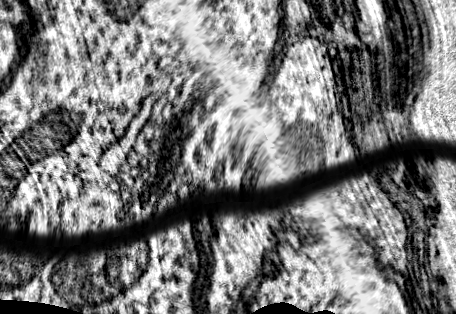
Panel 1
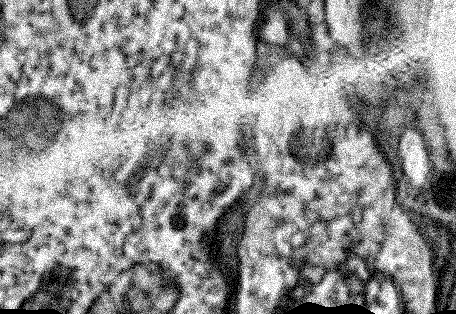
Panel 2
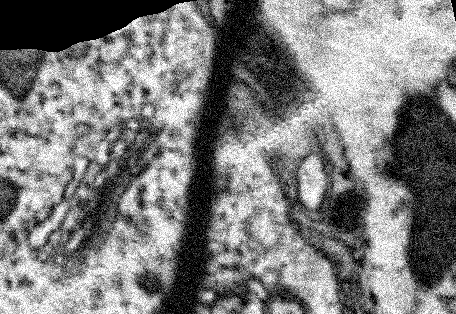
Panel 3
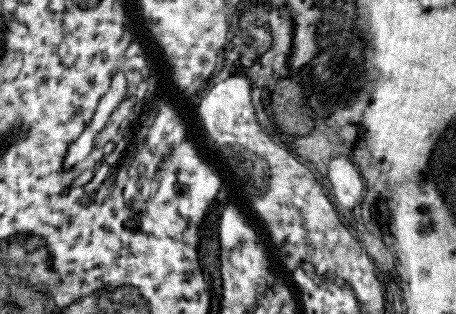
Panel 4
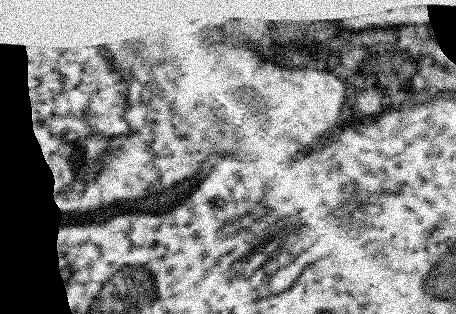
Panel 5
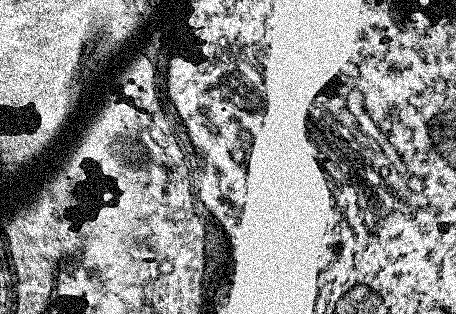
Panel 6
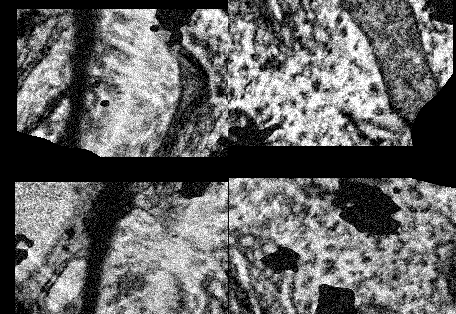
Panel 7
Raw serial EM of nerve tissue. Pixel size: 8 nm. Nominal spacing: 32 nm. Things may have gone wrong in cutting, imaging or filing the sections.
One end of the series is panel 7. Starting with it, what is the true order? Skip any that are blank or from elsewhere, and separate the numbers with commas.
7, 6, 2, 3, 1, 5, 4

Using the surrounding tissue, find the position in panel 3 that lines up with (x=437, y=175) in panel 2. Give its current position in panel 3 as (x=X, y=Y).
(x=335, y=197)

